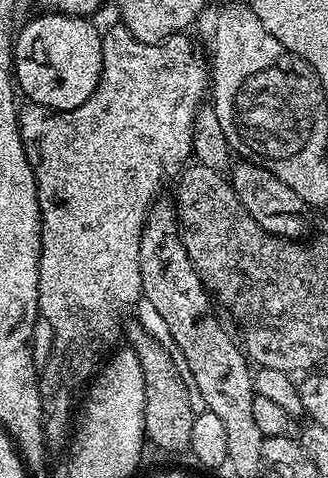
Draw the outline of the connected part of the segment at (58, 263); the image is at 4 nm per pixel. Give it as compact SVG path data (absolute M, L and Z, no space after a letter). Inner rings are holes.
M115 22L115 25L108 32L104 31L102 33L102 37L103 69L101 70L101 78L97 82L97 90L93 90L93 94L88 100L81 102L81 106L77 106L68 112L55 112L51 108L30 102L24 103L24 108L22 105L18 109L21 142L25 154L29 158L29 166L35 175L37 198L39 199L39 237L41 238L39 269L37 270L39 314L42 320L49 322L53 330L52 350L48 360L39 372L43 429L45 430L48 449L51 450L61 447L62 444L64 447L68 443L69 433L73 428L73 409L77 404L77 400L74 400L75 391L79 387L82 389L96 375L97 369L104 363L105 357L116 347L114 344L121 340L121 333L124 331L125 321L128 319L126 316L134 310L135 303L140 303L143 300L141 234L147 221L147 211L160 195L159 187L162 186L167 172L173 171L174 168L176 170L182 169L192 159L193 126L200 108L204 107L205 97L209 92L209 64L204 53L202 56L195 49L194 42L189 38L190 35L170 36L162 44L150 44L149 42L141 42L133 34L129 34L129 30L122 22Z

